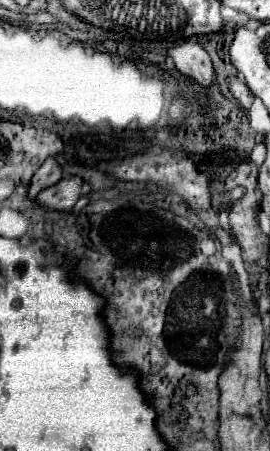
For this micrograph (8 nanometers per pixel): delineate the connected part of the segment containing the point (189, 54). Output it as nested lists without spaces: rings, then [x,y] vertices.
[[[186,41],[178,47],[172,47],[168,51],[168,55],[172,57],[176,69],[186,75],[196,79],[200,85],[210,87],[214,81],[214,69],[212,69],[212,61],[208,57],[208,53],[202,49],[200,43],[196,41]]]

